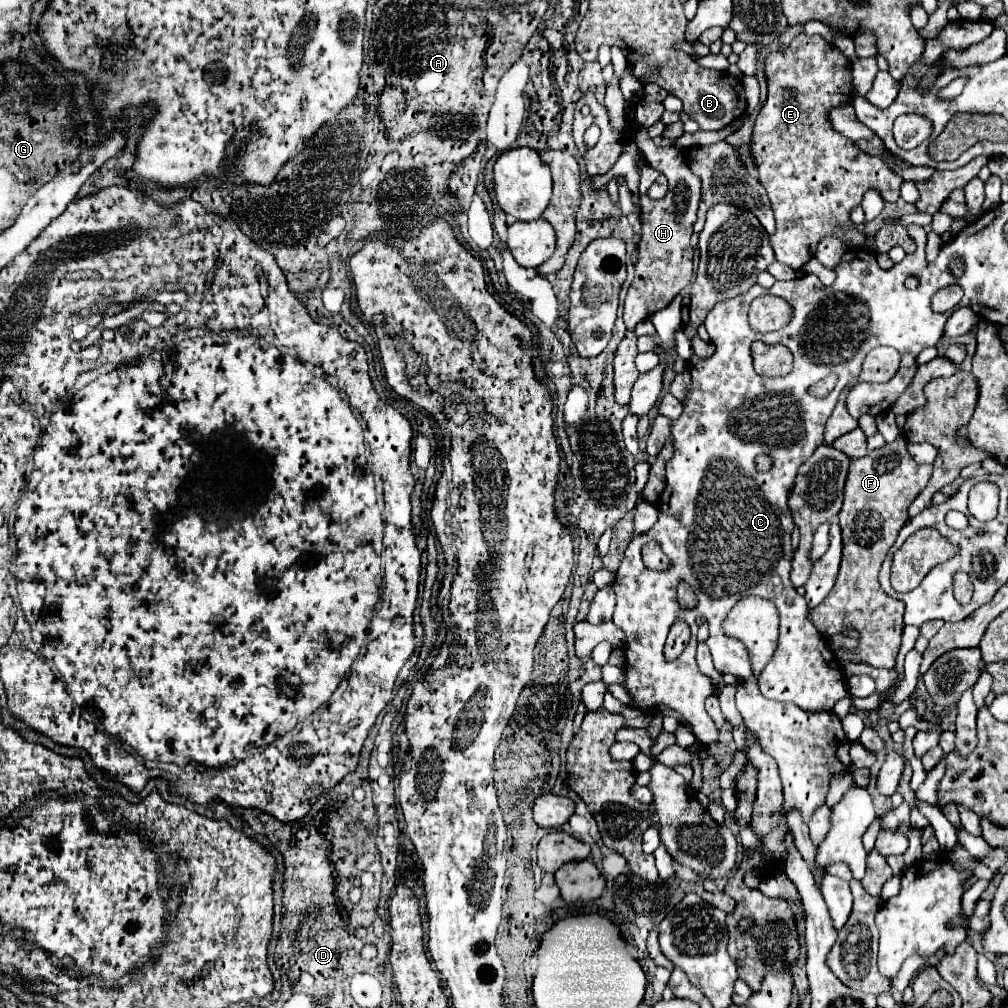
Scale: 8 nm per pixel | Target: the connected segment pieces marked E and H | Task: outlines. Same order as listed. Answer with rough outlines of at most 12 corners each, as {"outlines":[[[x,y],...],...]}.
{"outlines":[[[802,33],[766,57],[752,159],[776,215],[770,245],[798,271],[868,187],[904,179],[828,119],[852,61]],[[634,137],[666,175],[640,197],[642,233],[624,323],[664,309],[692,279],[700,179],[676,147]]]}

